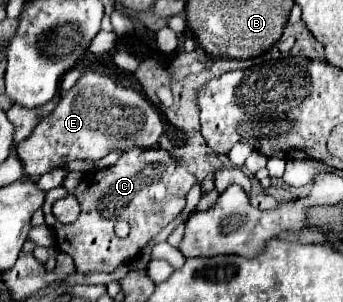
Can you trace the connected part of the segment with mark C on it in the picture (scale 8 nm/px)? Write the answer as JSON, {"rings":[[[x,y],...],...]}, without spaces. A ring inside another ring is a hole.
{"rings":[[[129,148],[121,154],[121,158],[105,168],[105,170],[97,170],[97,172],[91,172],[85,176],[85,180],[79,184],[75,196],[81,204],[81,214],[79,218],[73,222],[73,224],[61,224],[53,214],[51,214],[51,206],[55,200],[59,198],[65,198],[67,192],[63,186],[57,186],[53,190],[47,192],[45,196],[45,202],[43,202],[43,212],[45,212],[45,222],[49,224],[49,228],[53,230],[53,236],[55,236],[55,244],[61,252],[69,254],[75,262],[75,268],[79,272],[115,272],[121,264],[131,264],[139,254],[141,250],[171,222],[175,220],[181,210],[185,208],[185,202],[187,202],[187,192],[195,186],[197,178],[195,174],[191,174],[187,170],[187,166],[183,166],[183,162],[179,162],[177,158],[173,158],[167,150],[163,148]],[[119,220],[125,220],[129,222],[131,226],[131,234],[129,238],[117,238],[115,232],[113,232],[113,226],[119,222]]]}

